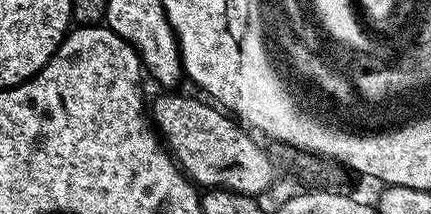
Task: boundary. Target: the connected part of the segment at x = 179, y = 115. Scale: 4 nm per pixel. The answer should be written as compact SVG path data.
M160 97L153 105L151 102L150 117L163 144L170 150L176 164L197 186L205 190L231 189L236 193L260 195L260 192L272 181L271 159L248 135L247 128L241 127L227 112L221 111L215 104L204 101L199 101L196 97Z

